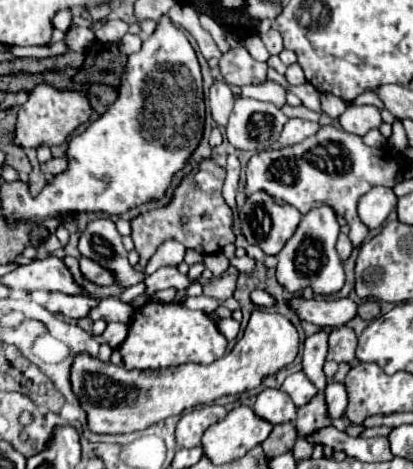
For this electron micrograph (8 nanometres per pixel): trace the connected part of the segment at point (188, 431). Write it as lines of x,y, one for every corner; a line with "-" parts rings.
212,404
212,406
202,406
196,408
188,414
184,414
178,424
176,424
176,442
180,448
194,448
200,446
202,434
208,426
216,424
218,420
222,420
226,416
226,408

